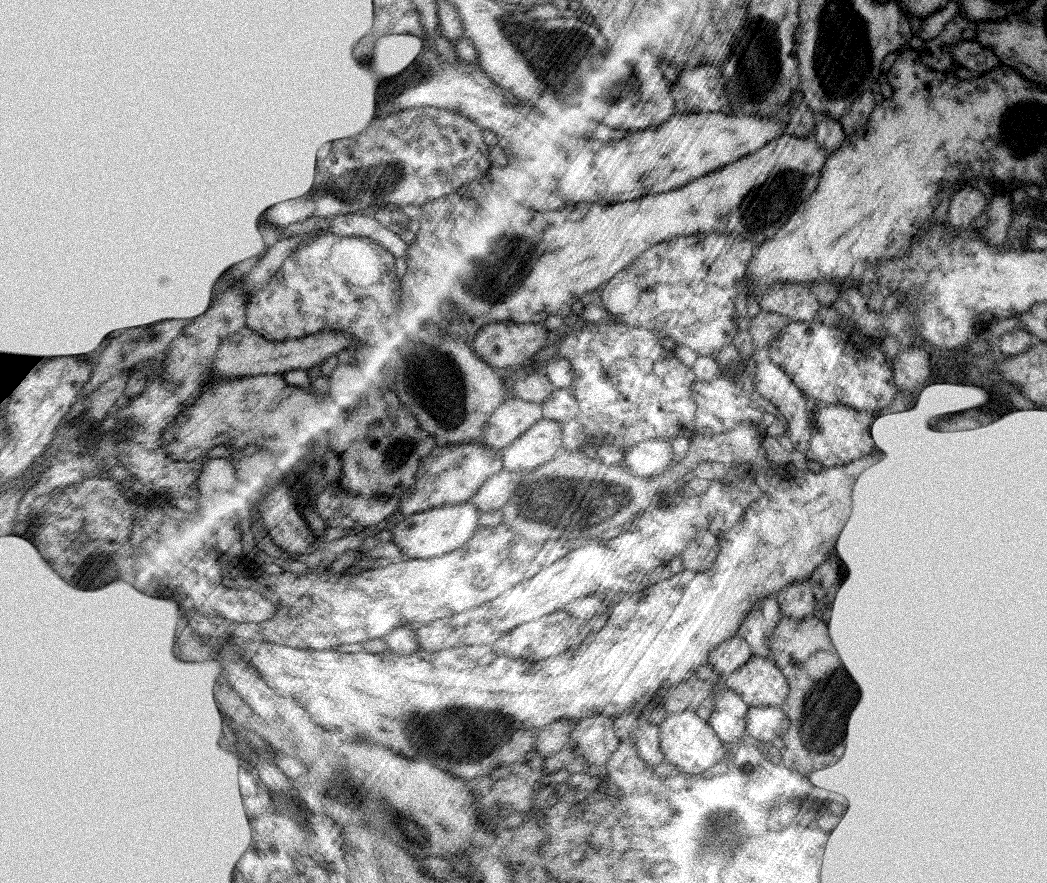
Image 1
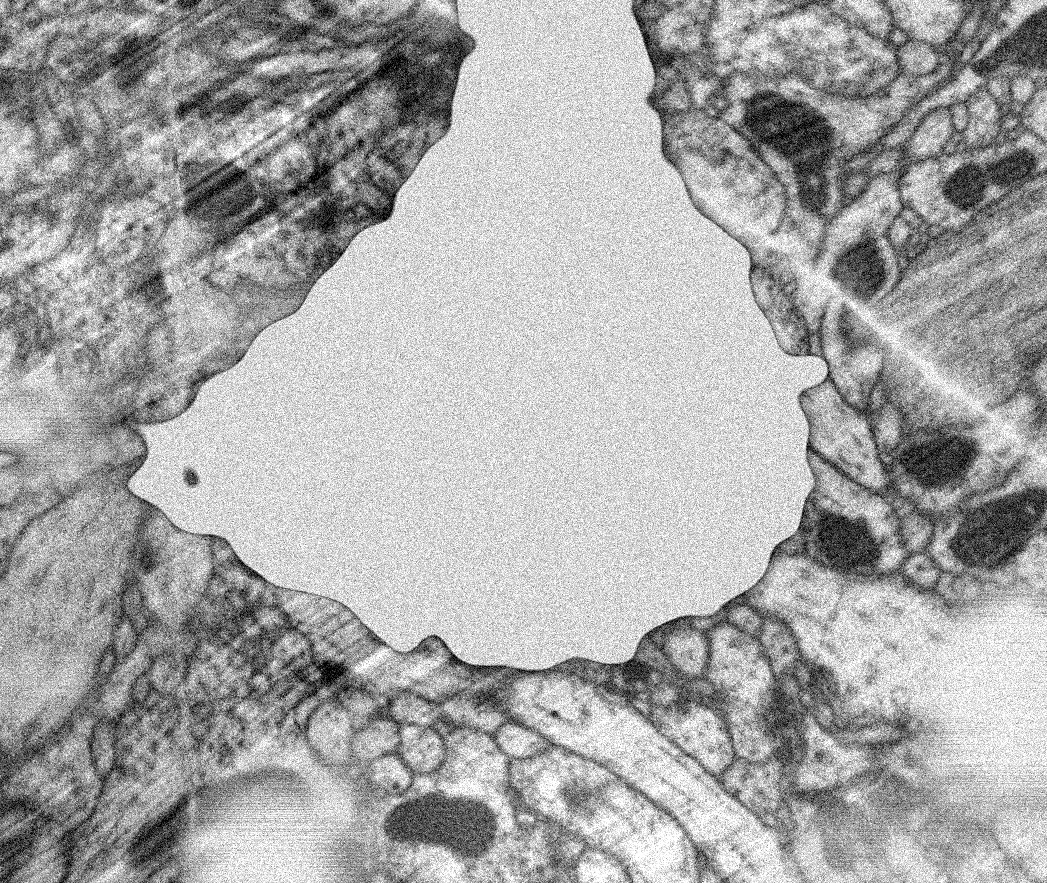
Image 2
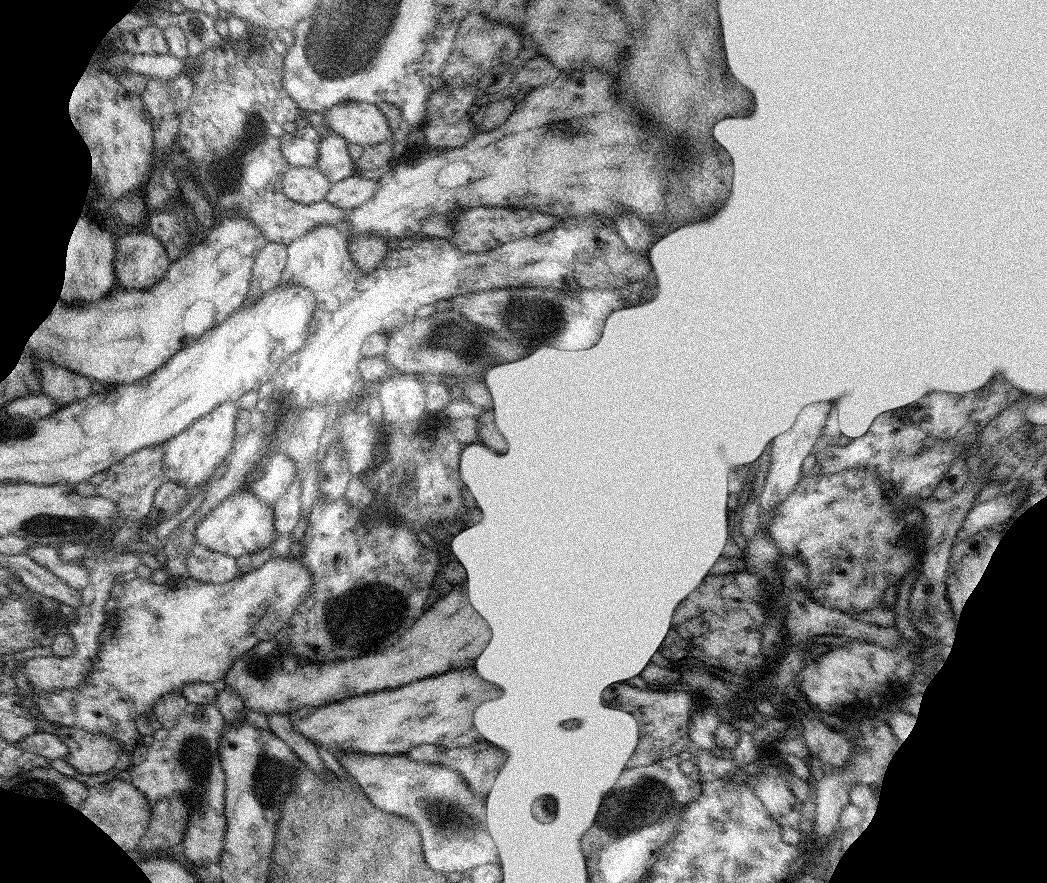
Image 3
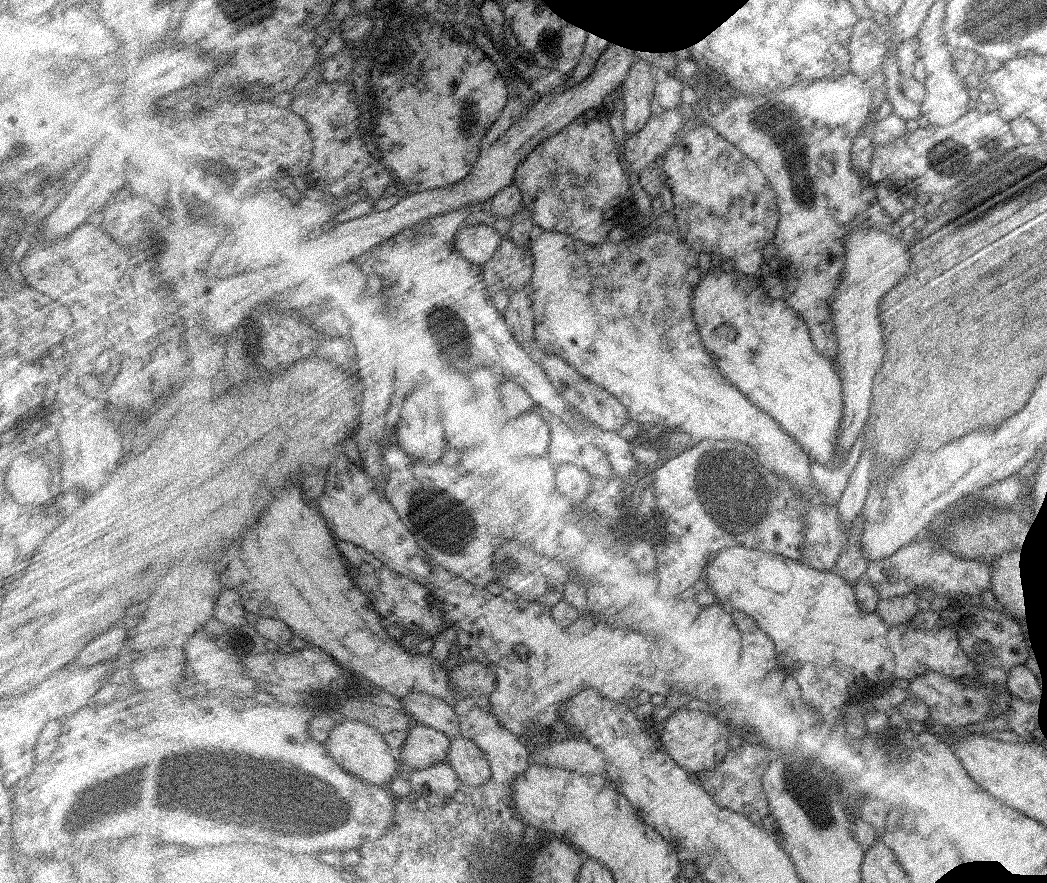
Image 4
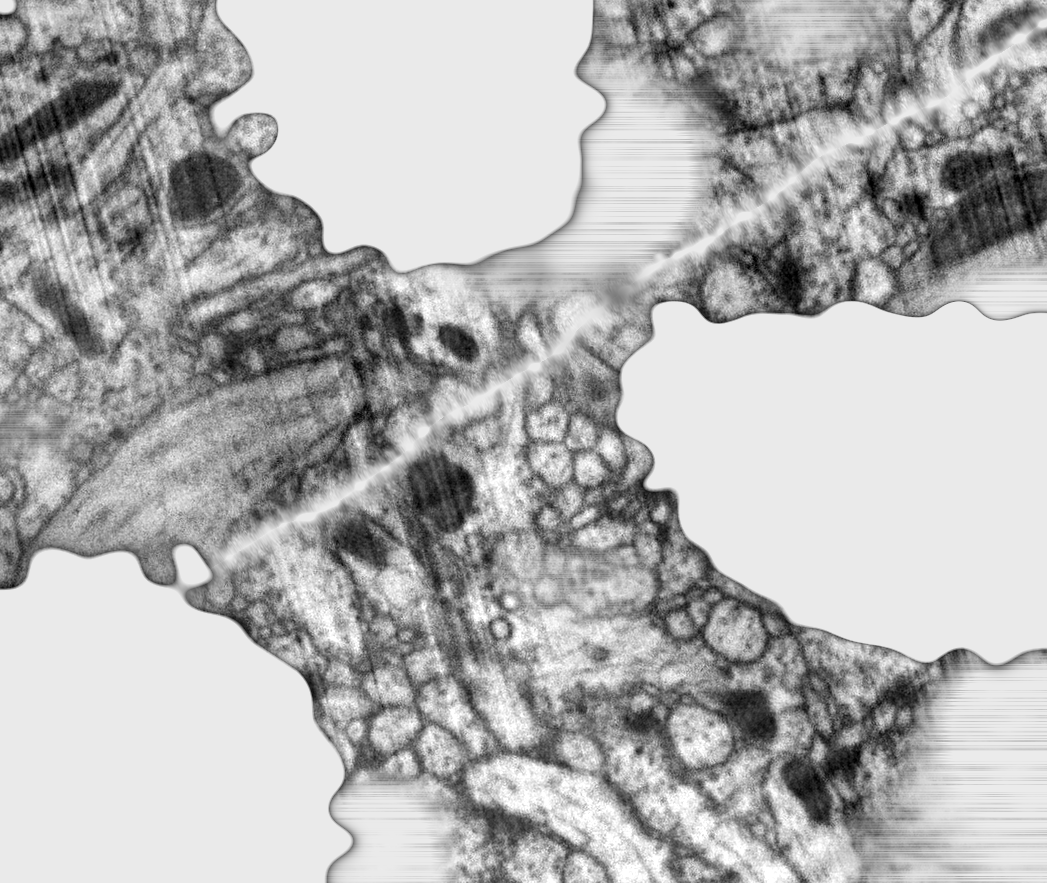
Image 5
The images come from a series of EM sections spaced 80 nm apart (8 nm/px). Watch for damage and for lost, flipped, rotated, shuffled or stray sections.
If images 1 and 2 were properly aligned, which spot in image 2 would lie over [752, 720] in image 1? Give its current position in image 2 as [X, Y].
[381, 763]

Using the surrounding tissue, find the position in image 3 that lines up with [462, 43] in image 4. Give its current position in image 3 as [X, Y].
[883, 601]

